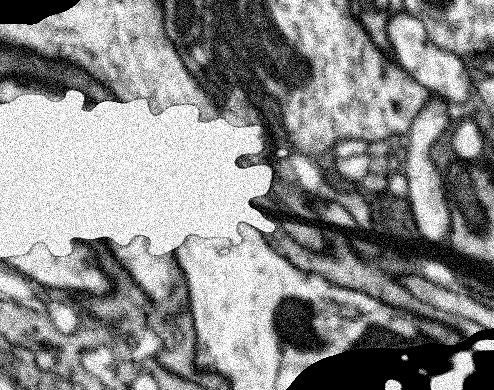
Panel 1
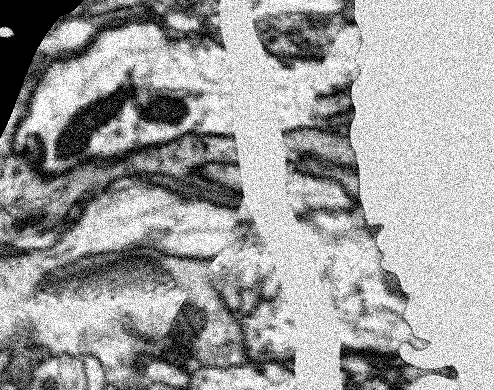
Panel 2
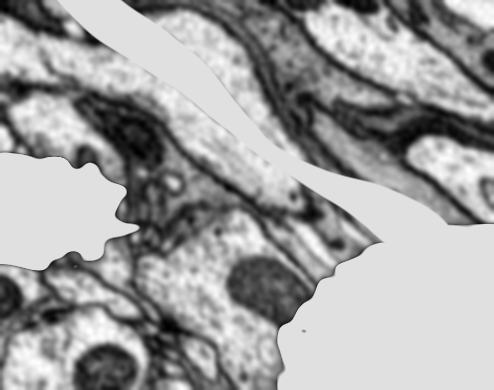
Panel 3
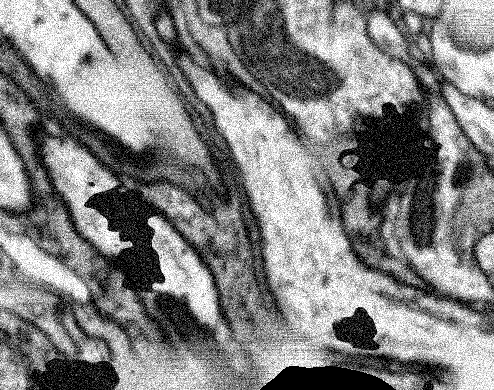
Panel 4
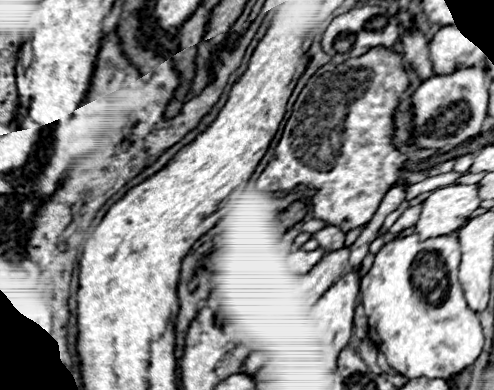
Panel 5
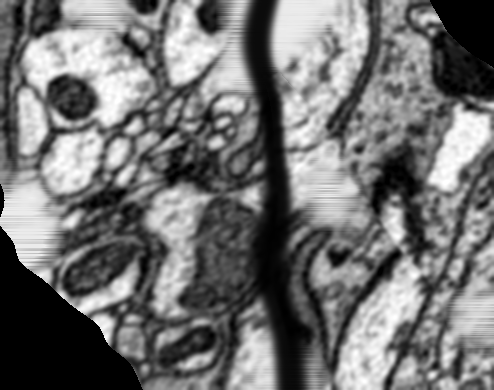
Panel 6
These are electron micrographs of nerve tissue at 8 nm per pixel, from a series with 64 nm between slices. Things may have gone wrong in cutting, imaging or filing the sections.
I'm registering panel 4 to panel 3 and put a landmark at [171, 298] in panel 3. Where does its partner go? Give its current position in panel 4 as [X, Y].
[396, 82]

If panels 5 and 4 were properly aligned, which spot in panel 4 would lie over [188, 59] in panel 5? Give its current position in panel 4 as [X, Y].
[167, 160]

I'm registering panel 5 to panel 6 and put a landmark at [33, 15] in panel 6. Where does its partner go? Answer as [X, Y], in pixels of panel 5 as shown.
[463, 385]

